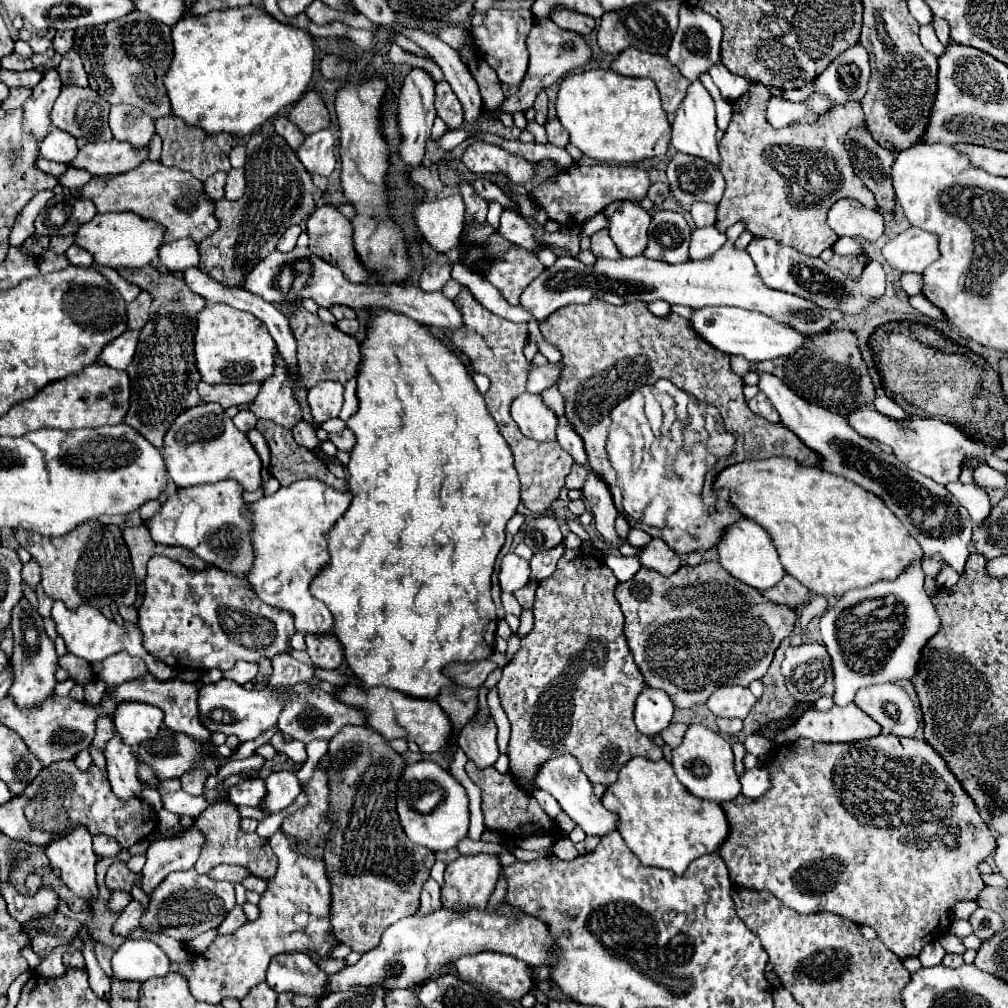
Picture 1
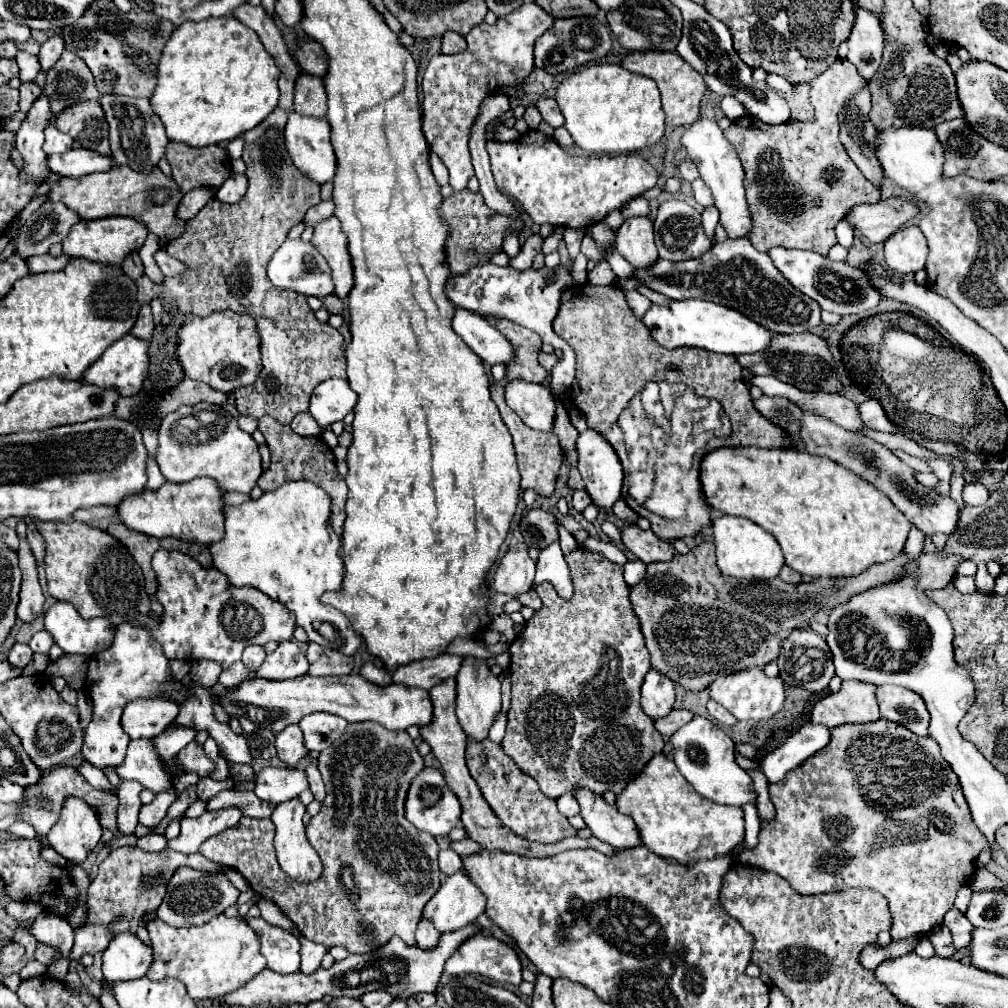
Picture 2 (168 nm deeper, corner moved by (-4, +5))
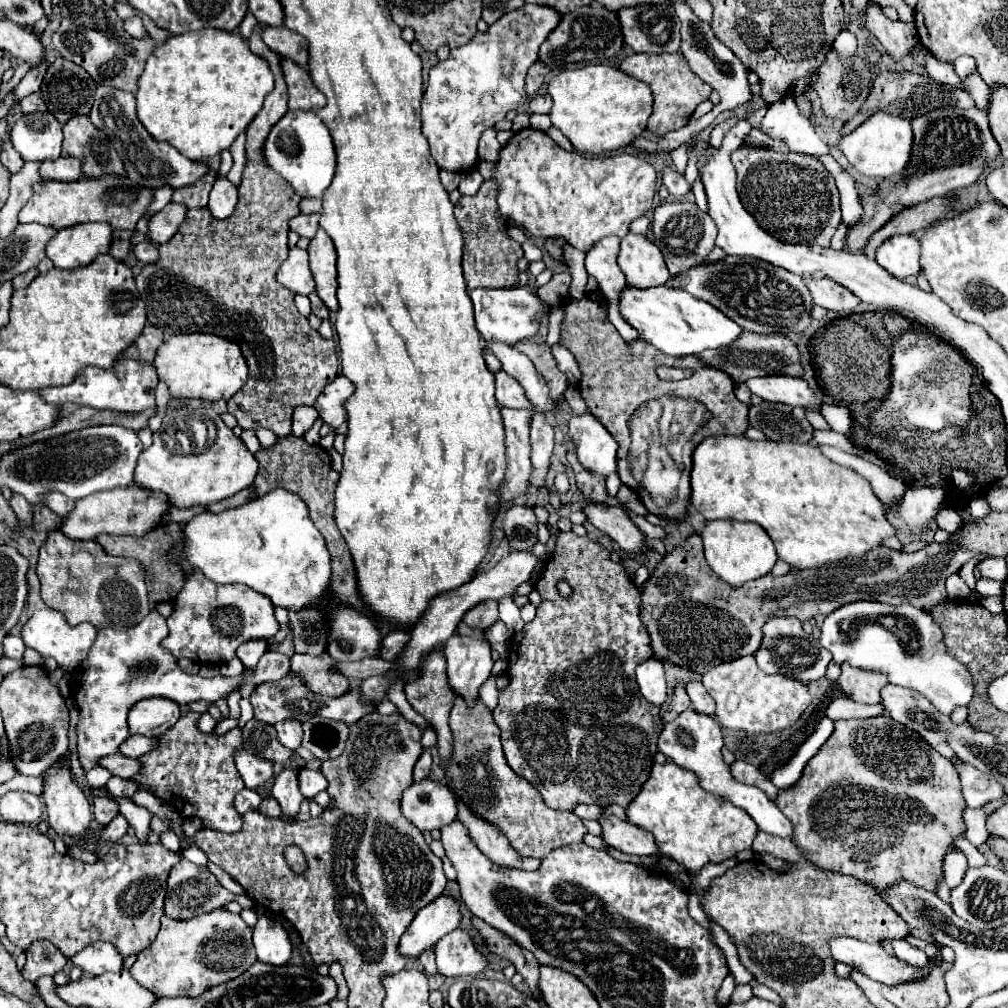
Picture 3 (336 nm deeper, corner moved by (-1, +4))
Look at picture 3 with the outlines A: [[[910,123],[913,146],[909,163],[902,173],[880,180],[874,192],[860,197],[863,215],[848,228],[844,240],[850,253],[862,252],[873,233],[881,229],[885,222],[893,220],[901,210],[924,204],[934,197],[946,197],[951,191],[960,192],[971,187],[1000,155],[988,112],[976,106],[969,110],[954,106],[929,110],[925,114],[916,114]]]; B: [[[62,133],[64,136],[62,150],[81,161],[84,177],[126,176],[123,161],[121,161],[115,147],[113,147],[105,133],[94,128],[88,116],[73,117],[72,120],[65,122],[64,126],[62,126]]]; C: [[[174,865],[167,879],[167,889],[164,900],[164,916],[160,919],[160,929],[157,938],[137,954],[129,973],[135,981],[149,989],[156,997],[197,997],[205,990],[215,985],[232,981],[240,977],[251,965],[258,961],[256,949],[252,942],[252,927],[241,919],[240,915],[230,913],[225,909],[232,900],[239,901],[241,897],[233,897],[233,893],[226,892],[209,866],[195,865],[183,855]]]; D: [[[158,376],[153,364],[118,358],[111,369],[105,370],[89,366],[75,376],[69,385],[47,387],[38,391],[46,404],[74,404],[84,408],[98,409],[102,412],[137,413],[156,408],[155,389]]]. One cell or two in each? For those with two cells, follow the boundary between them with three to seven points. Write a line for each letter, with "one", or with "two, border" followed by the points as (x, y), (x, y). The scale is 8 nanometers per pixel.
A: one
B: one
C: two, border (224, 907), (220, 906), (209, 912), (186, 919), (164, 916)
D: one

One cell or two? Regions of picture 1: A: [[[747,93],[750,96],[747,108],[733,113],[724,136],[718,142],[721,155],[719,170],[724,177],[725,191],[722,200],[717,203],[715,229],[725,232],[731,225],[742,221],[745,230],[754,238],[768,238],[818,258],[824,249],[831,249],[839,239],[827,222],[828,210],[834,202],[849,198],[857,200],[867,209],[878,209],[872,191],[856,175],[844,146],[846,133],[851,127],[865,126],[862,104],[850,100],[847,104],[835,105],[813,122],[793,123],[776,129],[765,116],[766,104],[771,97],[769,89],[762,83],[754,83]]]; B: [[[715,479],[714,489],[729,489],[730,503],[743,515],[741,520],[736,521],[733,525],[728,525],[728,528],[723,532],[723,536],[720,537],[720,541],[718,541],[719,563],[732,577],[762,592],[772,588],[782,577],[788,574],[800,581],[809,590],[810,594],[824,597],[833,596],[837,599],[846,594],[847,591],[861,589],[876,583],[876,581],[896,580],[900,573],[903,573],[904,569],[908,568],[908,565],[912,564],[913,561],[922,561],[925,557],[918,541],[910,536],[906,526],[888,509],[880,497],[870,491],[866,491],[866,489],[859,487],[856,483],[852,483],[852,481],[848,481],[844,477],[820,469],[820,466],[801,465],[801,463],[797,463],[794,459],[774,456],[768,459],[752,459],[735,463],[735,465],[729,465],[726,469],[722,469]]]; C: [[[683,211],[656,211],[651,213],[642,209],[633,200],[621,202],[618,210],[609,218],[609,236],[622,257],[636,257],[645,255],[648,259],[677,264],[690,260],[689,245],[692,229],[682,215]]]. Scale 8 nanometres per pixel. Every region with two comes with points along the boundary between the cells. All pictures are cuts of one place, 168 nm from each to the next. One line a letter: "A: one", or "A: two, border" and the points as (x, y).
A: one
B: two, border (743, 518), (750, 518), (765, 531), (777, 550), (779, 561), (786, 574)
C: two, border (652, 213), (647, 229), (648, 241), (643, 254)

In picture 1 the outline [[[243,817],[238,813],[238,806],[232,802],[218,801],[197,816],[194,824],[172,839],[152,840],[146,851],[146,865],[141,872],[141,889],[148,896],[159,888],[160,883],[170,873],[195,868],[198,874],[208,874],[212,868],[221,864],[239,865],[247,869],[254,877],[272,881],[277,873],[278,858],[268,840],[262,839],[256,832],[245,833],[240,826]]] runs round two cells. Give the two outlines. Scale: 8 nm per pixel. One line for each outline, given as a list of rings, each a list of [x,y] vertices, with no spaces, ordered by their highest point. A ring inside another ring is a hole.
[[[218,801],[197,816],[193,826],[205,835],[205,845],[202,847],[200,858],[196,861],[195,871],[198,874],[208,874],[212,868],[221,864],[239,865],[247,869],[254,877],[272,881],[277,873],[278,858],[275,856],[268,840],[262,839],[256,832],[245,833],[240,826],[243,817],[238,813],[238,806],[232,802]]]
[[[196,826],[188,827],[186,831],[182,831],[180,835],[172,837],[172,839],[152,840],[145,854],[147,861],[141,872],[141,889],[147,896],[150,896],[151,893],[155,892],[156,888],[159,888],[160,883],[164,882],[166,876],[170,873],[195,868],[196,861],[200,858],[204,845],[205,835],[201,834]]]

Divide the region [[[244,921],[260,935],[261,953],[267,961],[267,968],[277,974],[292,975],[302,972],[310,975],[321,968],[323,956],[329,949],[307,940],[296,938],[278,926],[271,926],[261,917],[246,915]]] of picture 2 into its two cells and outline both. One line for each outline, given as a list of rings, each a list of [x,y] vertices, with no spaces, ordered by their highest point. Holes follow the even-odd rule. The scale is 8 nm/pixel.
[[[246,915],[244,921],[260,935],[261,953],[267,961],[269,970],[281,975],[299,972],[301,966],[299,938],[278,926],[269,925],[261,917]]]
[[[303,936],[299,939],[299,942],[301,944],[301,966],[299,972],[310,975],[316,972],[318,968],[321,968],[323,956],[329,953],[329,949],[324,947],[324,945],[307,940]]]

